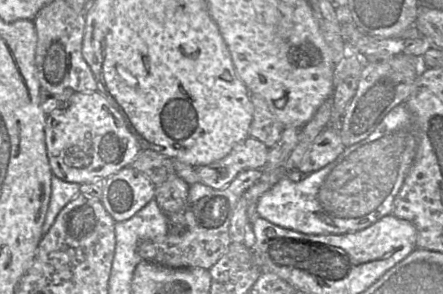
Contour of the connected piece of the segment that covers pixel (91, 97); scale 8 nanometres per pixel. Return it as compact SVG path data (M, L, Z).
M100 91L75 92L67 102L66 108L58 108L46 118L45 142L53 176L81 185L130 167L143 150L107 95Z

